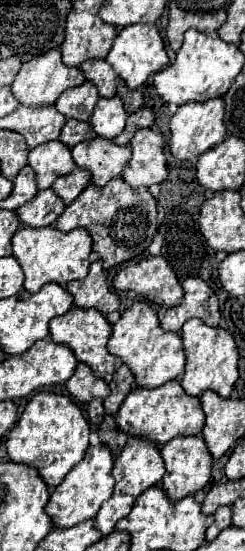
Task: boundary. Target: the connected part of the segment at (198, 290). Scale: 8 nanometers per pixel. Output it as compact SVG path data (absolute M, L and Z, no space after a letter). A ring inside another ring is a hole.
M189 277L183 281L183 301L181 305L167 309L165 317L161 319L161 329L179 333L187 319L201 319L209 327L219 325L219 301L215 291L201 281L199 277Z

